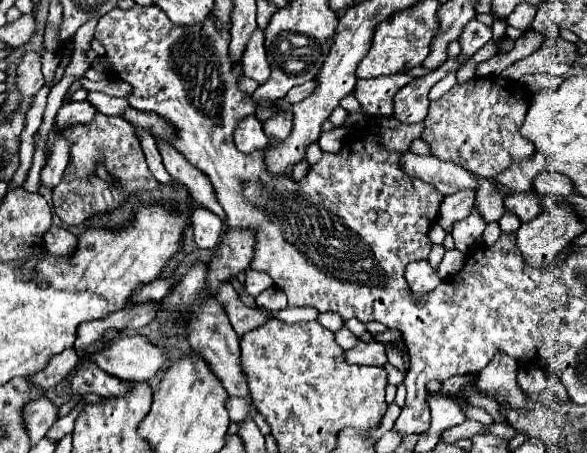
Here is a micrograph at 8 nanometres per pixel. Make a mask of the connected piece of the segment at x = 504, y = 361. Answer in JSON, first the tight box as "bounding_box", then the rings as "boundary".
{"bounding_box":[477,355,529,419],"boundary":[[[495,355],[493,361],[479,373],[477,387],[495,399],[499,415],[507,419],[507,411],[523,411],[529,405],[529,395],[517,383],[517,363],[507,355]]]}

